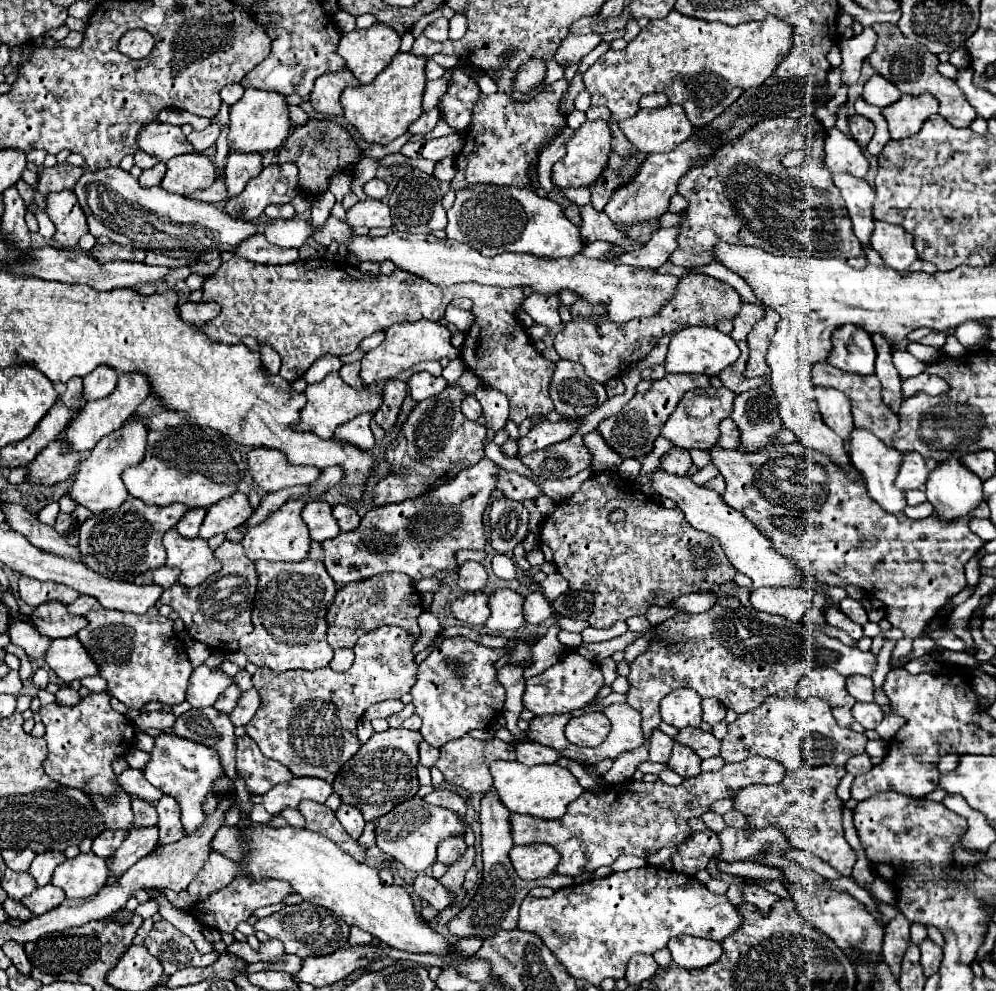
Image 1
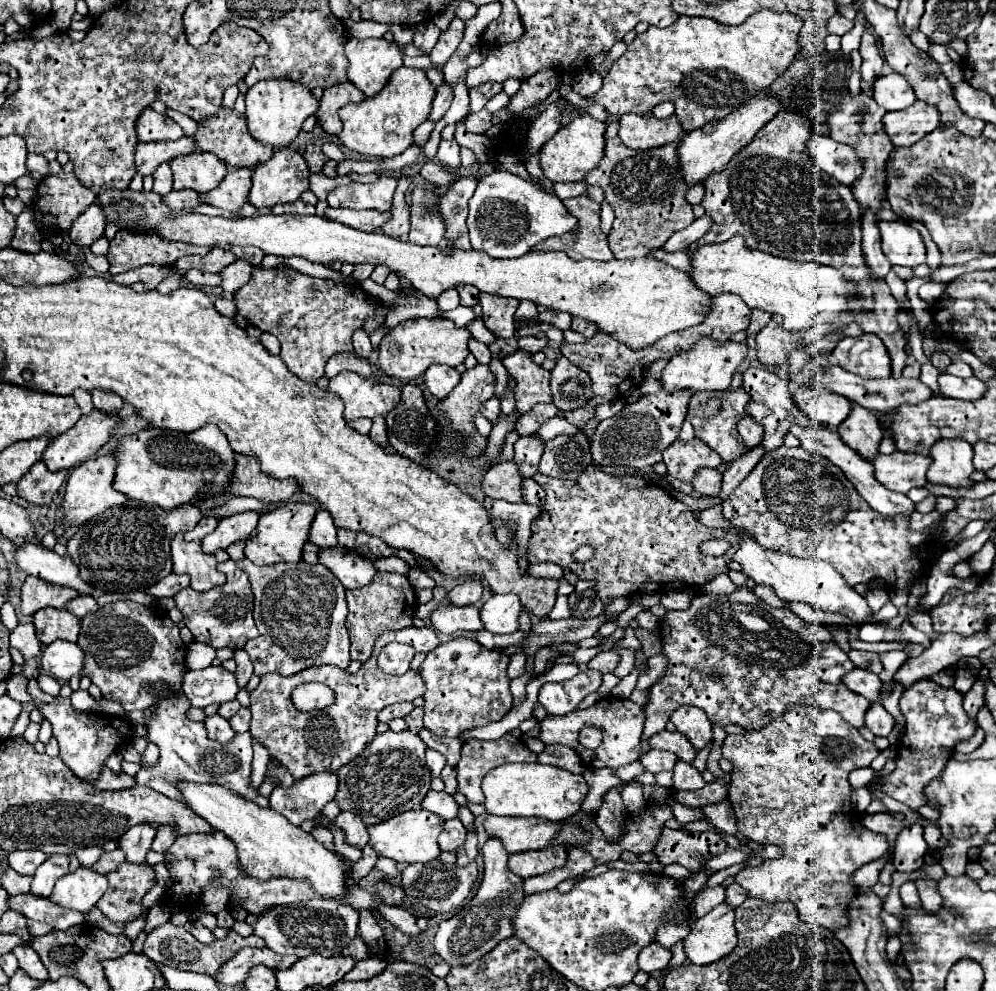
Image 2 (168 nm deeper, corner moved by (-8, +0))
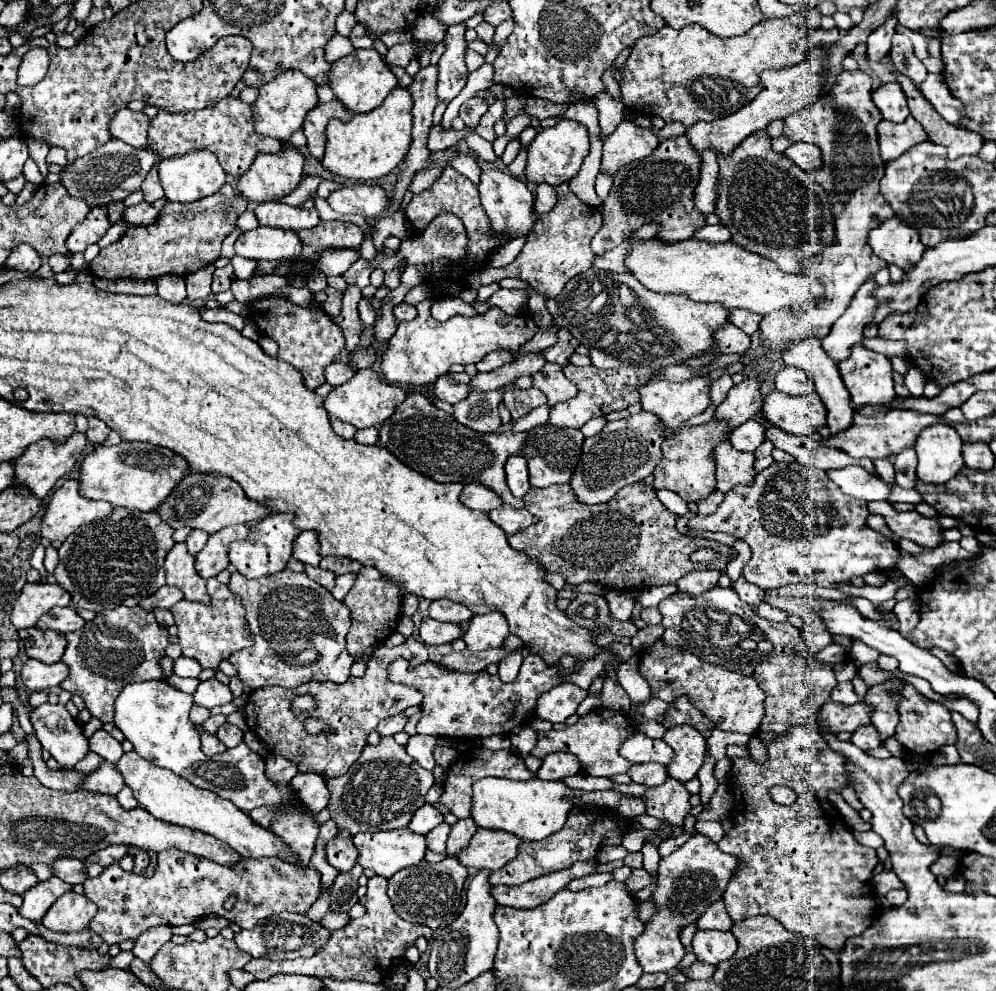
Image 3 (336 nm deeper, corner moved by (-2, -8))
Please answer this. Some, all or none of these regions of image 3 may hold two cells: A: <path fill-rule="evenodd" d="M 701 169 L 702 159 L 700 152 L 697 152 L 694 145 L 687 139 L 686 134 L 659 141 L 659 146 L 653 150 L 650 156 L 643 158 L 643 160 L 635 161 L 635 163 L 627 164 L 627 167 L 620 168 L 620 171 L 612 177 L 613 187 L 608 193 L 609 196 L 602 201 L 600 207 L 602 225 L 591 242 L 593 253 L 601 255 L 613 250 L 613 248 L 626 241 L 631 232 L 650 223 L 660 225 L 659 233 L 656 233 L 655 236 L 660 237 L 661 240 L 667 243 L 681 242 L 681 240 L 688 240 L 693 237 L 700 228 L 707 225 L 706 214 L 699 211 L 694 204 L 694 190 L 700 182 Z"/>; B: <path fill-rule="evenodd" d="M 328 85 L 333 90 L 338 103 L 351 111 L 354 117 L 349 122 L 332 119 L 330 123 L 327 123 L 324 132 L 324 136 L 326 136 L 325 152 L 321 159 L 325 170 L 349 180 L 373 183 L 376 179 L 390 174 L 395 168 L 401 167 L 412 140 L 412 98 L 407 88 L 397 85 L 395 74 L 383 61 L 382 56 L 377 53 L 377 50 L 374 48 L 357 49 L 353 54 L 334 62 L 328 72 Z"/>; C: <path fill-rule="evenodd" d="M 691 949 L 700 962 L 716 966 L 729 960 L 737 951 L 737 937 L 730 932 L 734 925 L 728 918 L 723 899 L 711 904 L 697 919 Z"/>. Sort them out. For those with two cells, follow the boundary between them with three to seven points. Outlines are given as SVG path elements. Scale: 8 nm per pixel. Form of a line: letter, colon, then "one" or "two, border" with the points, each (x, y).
A: one
B: two, border (397, 86), (374, 108), (354, 115)
C: two, border (697, 930), (719, 929), (729, 931)

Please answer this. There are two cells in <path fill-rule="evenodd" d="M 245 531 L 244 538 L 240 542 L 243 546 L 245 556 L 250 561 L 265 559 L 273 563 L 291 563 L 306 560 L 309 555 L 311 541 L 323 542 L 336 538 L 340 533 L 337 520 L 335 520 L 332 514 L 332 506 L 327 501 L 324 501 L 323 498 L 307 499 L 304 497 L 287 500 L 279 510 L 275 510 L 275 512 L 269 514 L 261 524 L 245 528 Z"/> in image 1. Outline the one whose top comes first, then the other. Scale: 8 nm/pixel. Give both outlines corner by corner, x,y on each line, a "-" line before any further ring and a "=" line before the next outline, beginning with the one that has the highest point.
307,498
290,499
272,514
269,514
261,524
245,528
244,538
241,540
245,556
250,561
259,559
269,560
273,563
291,563
306,560
309,555
311,538
302,511
306,506
=
323,498
307,499
302,518
307,525
309,537
314,542
336,538
340,533
337,520
332,514
332,506

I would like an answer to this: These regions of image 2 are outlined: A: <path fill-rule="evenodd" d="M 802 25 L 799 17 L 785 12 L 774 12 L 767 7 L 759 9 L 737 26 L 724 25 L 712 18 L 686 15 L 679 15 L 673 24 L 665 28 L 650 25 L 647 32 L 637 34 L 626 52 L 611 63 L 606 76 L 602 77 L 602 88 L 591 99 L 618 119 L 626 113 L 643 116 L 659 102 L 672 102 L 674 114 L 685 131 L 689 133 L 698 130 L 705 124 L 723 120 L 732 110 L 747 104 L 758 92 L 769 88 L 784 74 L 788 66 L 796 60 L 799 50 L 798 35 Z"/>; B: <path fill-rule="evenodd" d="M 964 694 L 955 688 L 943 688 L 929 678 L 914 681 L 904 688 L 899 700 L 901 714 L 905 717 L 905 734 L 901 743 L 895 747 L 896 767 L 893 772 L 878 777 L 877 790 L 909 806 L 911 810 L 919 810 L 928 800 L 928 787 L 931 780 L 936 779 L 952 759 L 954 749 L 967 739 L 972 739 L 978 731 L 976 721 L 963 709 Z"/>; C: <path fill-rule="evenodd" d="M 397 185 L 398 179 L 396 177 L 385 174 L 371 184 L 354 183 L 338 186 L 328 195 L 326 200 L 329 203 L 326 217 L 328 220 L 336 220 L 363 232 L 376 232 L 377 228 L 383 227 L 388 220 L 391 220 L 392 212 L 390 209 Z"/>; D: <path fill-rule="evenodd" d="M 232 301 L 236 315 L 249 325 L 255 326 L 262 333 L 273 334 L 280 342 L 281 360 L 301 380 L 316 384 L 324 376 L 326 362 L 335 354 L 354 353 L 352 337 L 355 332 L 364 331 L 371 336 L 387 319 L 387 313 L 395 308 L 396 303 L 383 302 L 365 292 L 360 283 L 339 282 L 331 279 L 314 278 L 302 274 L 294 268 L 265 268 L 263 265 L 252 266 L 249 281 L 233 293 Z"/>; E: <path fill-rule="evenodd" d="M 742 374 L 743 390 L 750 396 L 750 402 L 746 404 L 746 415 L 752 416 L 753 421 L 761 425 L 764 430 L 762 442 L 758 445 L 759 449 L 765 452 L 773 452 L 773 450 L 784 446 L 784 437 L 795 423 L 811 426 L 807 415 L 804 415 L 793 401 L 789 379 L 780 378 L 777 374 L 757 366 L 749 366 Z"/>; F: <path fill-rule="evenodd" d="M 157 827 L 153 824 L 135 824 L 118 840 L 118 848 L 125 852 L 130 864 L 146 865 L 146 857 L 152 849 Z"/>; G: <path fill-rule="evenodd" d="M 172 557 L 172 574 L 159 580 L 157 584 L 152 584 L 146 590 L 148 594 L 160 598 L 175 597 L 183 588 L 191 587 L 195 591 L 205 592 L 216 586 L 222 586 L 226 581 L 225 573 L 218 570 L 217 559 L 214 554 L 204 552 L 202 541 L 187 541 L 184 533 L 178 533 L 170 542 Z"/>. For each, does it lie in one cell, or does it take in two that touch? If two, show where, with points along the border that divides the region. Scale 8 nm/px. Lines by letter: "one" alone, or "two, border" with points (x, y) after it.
A: one
B: one
C: two, border (329, 207), (374, 208), (389, 211)
D: one
E: one
F: one
G: two, border (172, 573), (186, 573), (189, 577), (190, 586)

